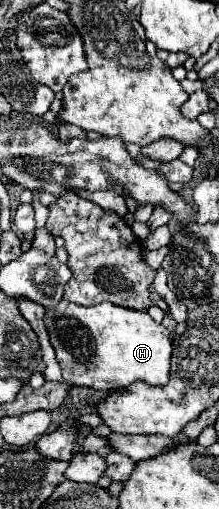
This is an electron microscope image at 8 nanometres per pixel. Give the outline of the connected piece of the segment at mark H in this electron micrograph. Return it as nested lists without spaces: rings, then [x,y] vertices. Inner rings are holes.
[[[62,300],[58,306],[46,310],[44,324],[62,368],[62,378],[74,386],[118,390],[136,380],[154,386],[168,382],[172,342],[168,330],[154,322],[148,312],[136,312],[110,302],[78,306]]]

